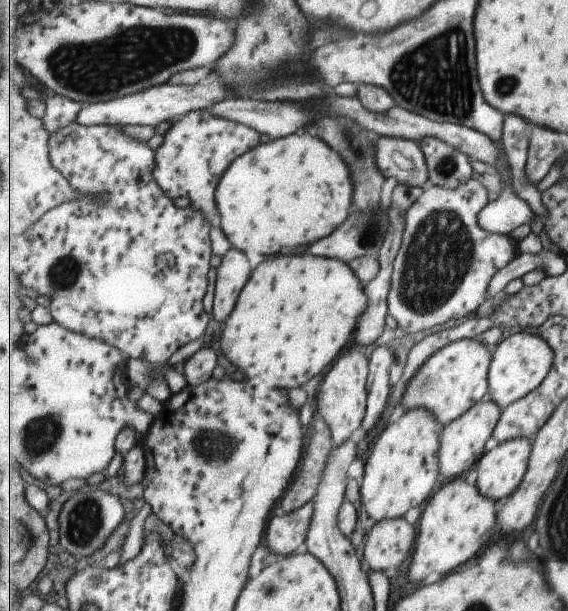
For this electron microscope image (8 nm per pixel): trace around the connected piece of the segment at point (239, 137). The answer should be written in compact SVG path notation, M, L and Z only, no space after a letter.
M207 109L194 110L163 129L163 142L156 149L154 175L170 197L187 197L189 206L217 222L219 210L216 191L225 170L261 142L261 134L247 124L213 116Z

